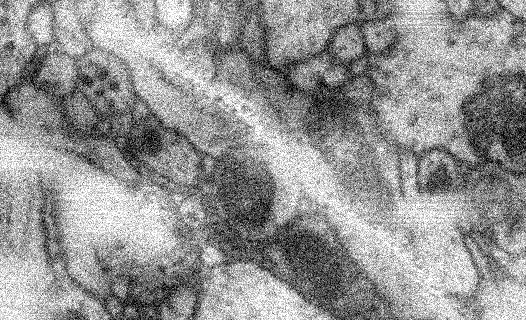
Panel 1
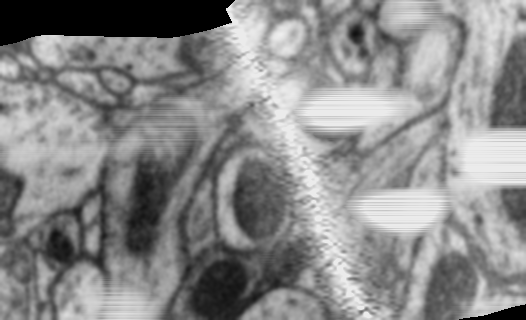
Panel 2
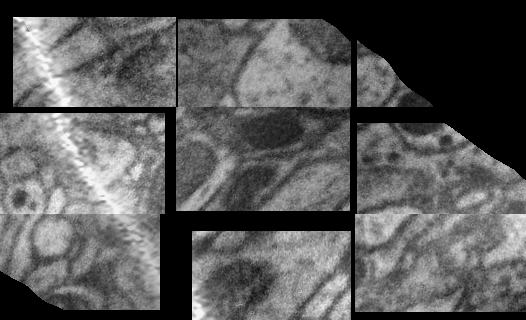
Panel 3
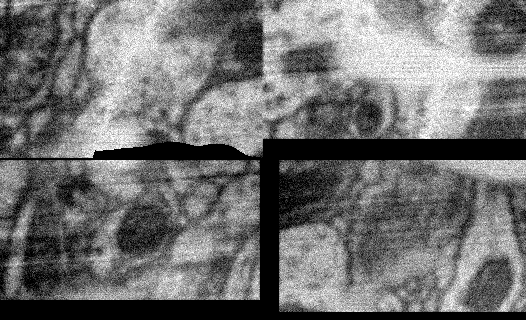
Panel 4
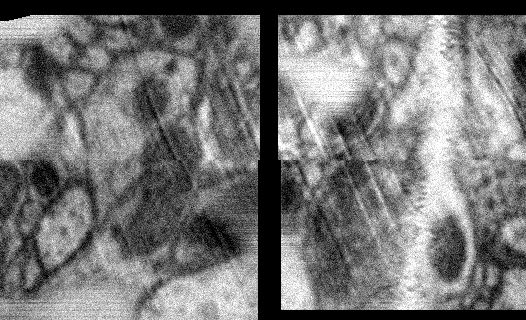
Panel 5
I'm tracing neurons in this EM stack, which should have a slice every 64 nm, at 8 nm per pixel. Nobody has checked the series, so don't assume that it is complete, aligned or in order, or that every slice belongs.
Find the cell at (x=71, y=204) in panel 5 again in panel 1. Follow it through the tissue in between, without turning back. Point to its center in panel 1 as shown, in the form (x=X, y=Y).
(x=437, y=237)

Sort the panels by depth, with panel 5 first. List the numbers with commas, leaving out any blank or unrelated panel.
5, 4, 3, 2, 1

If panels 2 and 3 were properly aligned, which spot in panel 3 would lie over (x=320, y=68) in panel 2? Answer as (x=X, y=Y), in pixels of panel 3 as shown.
(x=62, y=206)

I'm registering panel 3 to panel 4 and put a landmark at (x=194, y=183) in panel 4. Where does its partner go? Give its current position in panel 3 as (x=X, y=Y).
(x=18, y=187)

